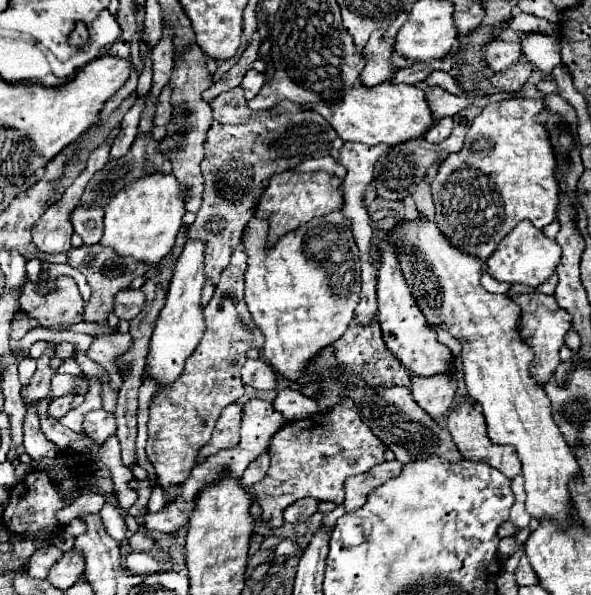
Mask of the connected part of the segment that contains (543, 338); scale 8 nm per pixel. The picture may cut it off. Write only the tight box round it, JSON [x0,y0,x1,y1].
[512,293,572,385]

